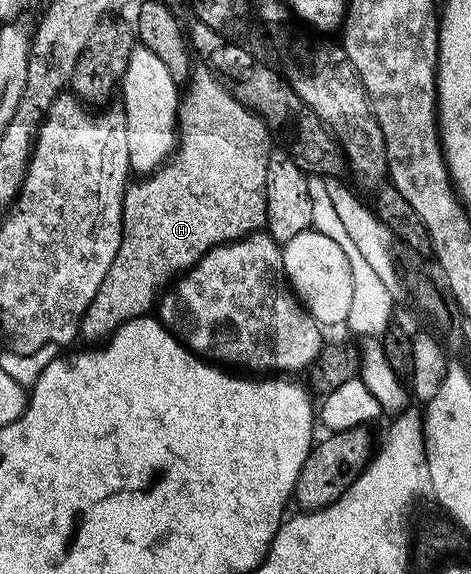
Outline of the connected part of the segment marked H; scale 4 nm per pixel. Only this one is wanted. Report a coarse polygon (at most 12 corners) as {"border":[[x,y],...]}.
{"border":[[193,68],[178,140],[124,190],[83,340],[263,230],[274,138]]}

